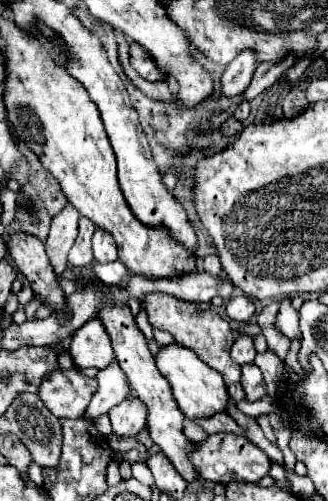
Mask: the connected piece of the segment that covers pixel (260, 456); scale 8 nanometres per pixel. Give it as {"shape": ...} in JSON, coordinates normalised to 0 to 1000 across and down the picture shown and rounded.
{"shape":[[[665,864],[665,868],[640,868],[634,880],[610,884],[591,900],[585,900],[585,924],[598,932],[598,940],[652,964],[677,964],[695,968],[707,960],[726,964],[787,964],[799,952],[817,948],[823,940],[823,916],[817,908],[787,896],[768,880],[744,876],[744,872],[720,872],[720,868],[695,868],[695,864]]]}

